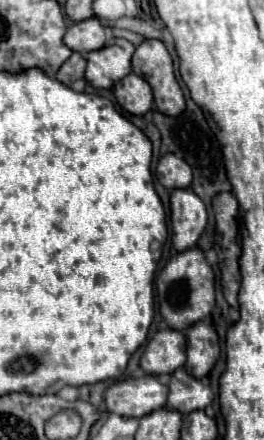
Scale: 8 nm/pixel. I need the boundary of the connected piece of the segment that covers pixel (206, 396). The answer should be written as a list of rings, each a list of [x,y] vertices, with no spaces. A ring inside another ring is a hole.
[[[176,369],[168,383],[168,403],[166,409],[176,409],[188,415],[196,409],[204,409],[214,399],[214,393],[200,379],[188,375],[184,369]]]

